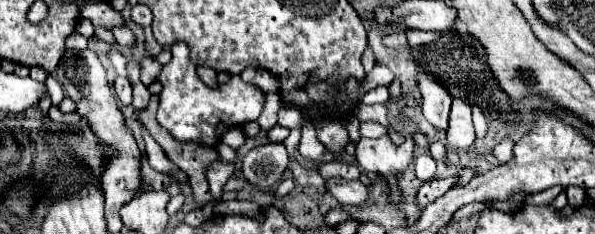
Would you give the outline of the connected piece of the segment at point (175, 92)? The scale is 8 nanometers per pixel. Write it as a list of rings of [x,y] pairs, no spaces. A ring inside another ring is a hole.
[[[184,43],[172,45],[172,61],[164,65],[157,79],[162,83],[162,91],[156,121],[180,143],[192,141],[198,145],[214,147],[226,129],[258,119],[264,107],[264,93],[258,87],[244,83],[240,75],[232,75],[226,85],[210,89],[198,79],[196,69],[197,66],[190,61],[188,47],[184,47]]]

